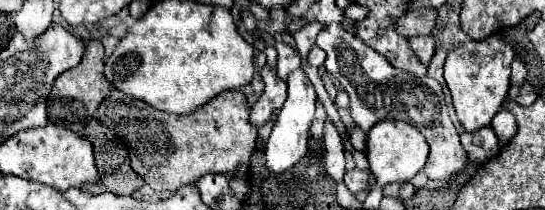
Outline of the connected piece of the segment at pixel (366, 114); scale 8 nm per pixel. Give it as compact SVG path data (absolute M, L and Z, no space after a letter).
M343 23L327 25L315 41L325 53L327 71L345 87L351 99L351 115L353 121L369 133L375 125L375 117L399 117L411 125L415 125L423 137L427 139L431 153L425 164L425 175L431 179L447 179L465 167L467 151L459 143L459 133L449 119L445 97L441 85L431 77L415 77L411 73L395 69L387 63L379 53L367 47L359 37L355 37Z

